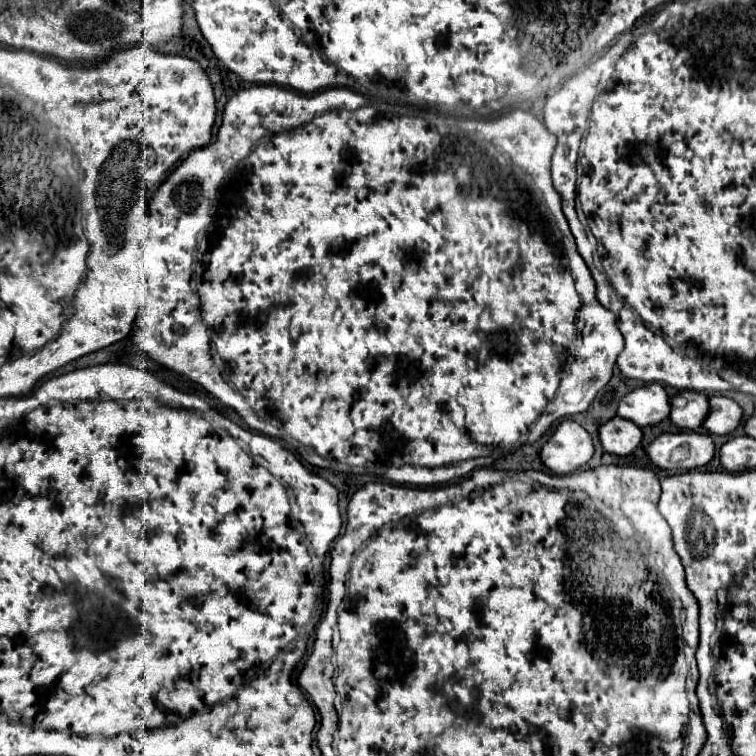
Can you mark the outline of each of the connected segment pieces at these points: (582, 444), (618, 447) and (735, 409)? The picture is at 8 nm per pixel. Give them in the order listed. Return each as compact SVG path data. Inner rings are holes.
M573 420L557 426L549 442L541 450L541 460L557 474L571 474L585 466L595 454L591 434Z
M619 416L611 418L609 422L605 422L599 428L599 436L601 436L601 444L607 452L617 454L617 456L629 456L633 454L641 440L643 440L643 432L639 426L635 426L629 420L623 420Z
M711 396L709 398L709 418L703 422L701 430L711 434L731 434L743 422L741 406L727 396Z

